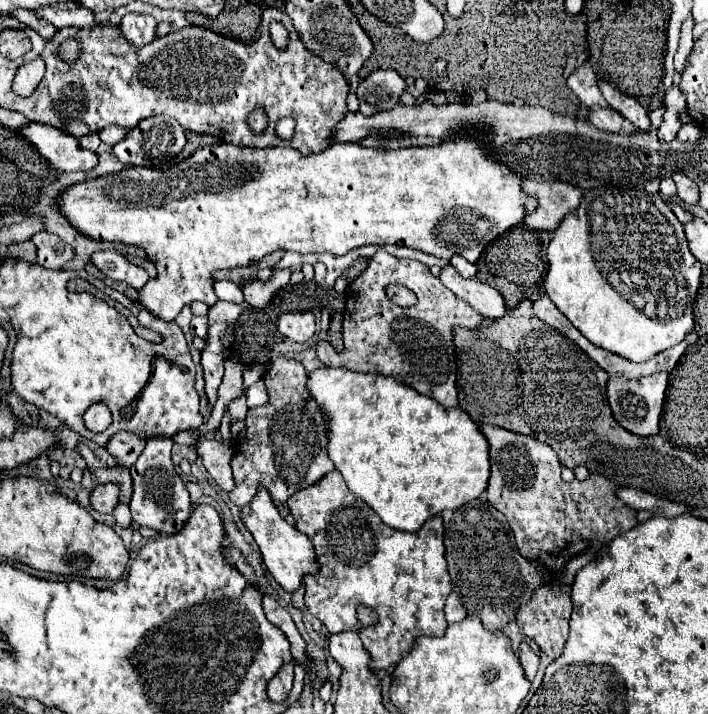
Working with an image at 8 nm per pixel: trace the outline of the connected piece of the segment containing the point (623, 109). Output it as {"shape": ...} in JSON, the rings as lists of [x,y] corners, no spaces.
{"shape":[[[597,80],[597,86],[599,86],[603,98],[609,102],[609,106],[611,106],[613,110],[617,110],[617,112],[621,112],[625,118],[629,118],[639,130],[651,128],[647,110],[645,110],[635,98],[619,92],[619,90],[613,88],[611,84],[607,84],[605,80]]]}

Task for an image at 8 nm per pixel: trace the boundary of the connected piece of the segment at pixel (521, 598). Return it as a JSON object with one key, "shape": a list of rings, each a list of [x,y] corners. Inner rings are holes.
{"shape":[[[477,498],[457,510],[443,512],[441,516],[445,522],[445,558],[453,590],[459,592],[467,612],[477,614],[491,630],[499,630],[507,622],[513,622],[517,608],[533,596],[539,584],[549,580],[549,574],[517,552],[507,518],[487,500]]]}

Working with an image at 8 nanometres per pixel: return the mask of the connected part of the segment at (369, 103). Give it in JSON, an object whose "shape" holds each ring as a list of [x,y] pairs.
{"shape":[[[375,70],[365,80],[359,82],[357,98],[359,112],[363,116],[373,116],[375,112],[391,110],[399,104],[399,96],[405,92],[405,80],[391,70]]]}

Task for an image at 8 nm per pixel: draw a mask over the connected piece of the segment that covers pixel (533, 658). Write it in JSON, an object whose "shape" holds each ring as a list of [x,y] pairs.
{"shape":[[[523,642],[519,646],[519,662],[523,666],[523,672],[525,672],[525,678],[527,680],[533,680],[535,674],[537,674],[537,666],[539,666],[539,656]]]}

